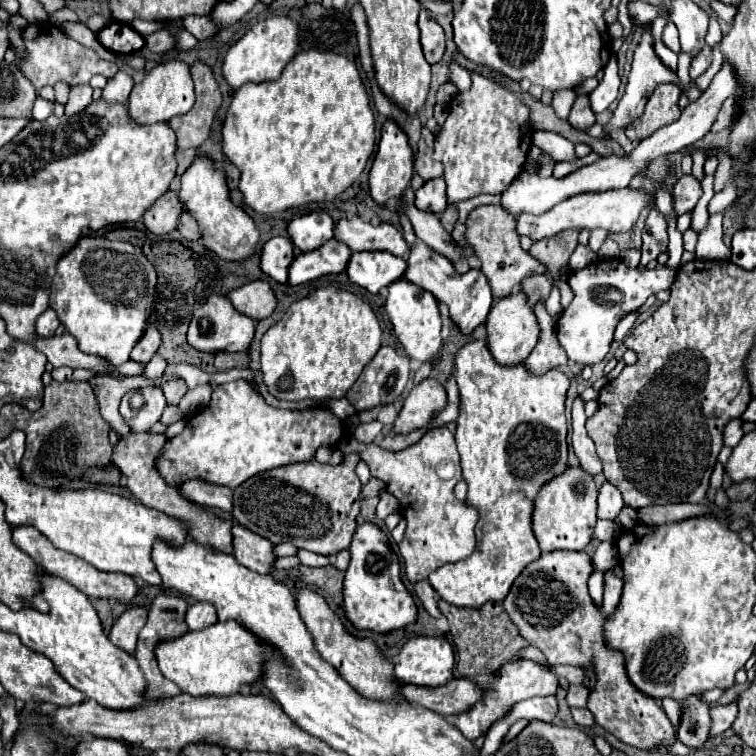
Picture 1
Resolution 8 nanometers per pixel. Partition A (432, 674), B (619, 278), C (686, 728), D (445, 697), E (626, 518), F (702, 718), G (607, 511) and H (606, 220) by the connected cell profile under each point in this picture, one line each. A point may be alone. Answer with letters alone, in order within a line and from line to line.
A
B
C F
D
E
G
H

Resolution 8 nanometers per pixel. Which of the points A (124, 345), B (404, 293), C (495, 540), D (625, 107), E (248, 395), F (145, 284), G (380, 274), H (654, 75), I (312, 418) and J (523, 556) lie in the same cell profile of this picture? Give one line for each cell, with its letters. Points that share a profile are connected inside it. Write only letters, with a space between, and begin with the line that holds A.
A F
B
C J
D H
E I
G

